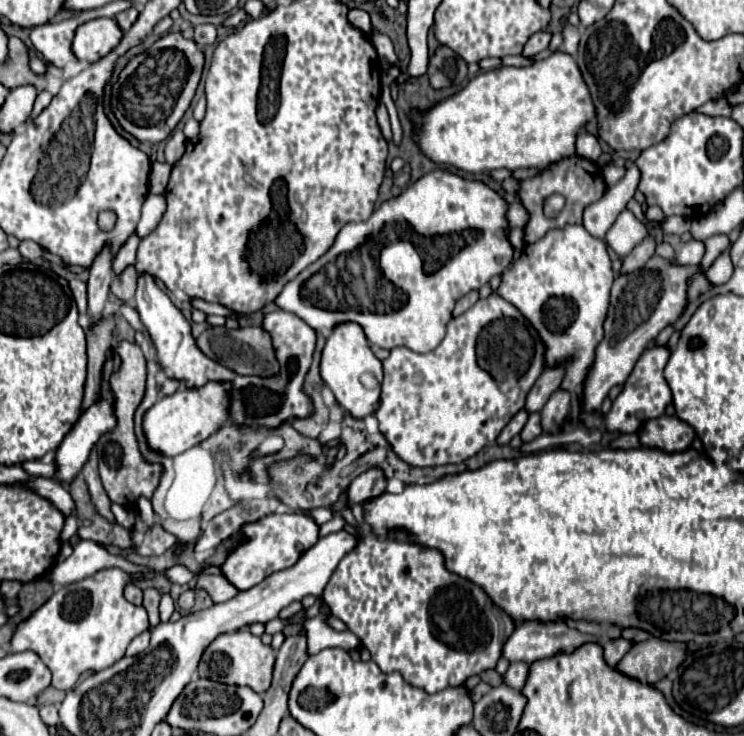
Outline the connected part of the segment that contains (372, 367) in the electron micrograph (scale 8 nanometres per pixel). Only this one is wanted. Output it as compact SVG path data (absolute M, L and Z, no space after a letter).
M341 322L341 324L333 326L331 334L325 342L325 348L321 352L321 378L327 382L327 386L335 394L337 402L351 416L357 416L357 418L365 418L367 414L375 412L375 408L379 404L379 392L381 392L379 384L375 388L365 388L361 382L363 374L373 374L377 382L383 380L381 360L371 352L363 328L355 322Z

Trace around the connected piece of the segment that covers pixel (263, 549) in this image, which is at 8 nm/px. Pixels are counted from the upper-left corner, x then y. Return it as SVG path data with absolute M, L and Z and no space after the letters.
M303 512L269 514L253 524L245 524L243 534L247 542L237 546L229 554L221 570L231 580L231 584L235 584L239 590L249 590L251 586L265 580L271 572L293 566L299 560L299 556L319 540L319 526L313 522L313 518L309 518Z

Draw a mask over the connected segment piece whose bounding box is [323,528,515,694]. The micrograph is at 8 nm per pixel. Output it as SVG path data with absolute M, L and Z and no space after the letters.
M361 528L357 536L357 548L341 560L325 586L323 602L329 606L331 614L343 620L361 640L371 652L371 660L377 662L385 674L397 670L409 684L435 694L447 686L461 686L473 674L495 668L501 644L509 638L515 624L505 610L491 602L481 586L449 572L443 554L435 548L427 548L413 540L387 540L365 532L365 528Z

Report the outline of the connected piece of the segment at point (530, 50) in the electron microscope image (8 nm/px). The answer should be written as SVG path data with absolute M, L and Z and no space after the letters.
M539 30L539 32L535 32L531 38L529 38L529 42L525 44L525 50L523 50L523 56L535 56L537 52L541 52L541 50L545 50L547 46L549 46L549 40L551 40L551 32L547 32L547 30Z

